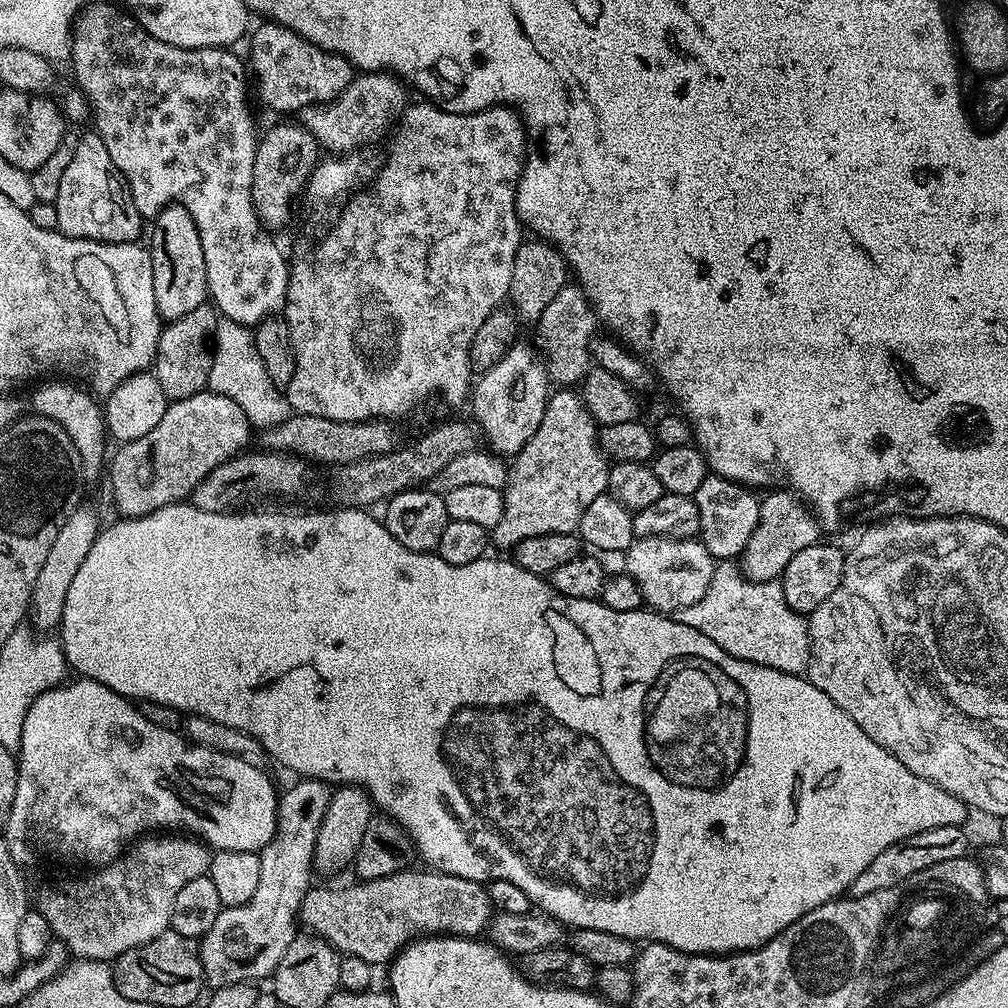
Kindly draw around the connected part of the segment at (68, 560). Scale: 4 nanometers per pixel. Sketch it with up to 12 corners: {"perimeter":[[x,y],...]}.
{"perimeter":[[95,510],[66,518],[38,570],[31,619],[59,625],[66,594],[101,527]]}

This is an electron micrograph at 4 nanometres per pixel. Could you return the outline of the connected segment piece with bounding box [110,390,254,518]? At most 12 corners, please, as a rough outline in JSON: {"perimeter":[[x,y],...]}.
{"perimeter":[[203,390],[169,403],[111,457],[124,518],[192,495],[249,447],[242,406]]}

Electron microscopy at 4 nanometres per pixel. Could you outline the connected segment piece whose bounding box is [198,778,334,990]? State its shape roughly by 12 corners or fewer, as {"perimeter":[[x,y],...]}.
{"perimeter":[[334,788],[279,793],[250,902],[199,937],[209,989],[267,981],[314,884]]}

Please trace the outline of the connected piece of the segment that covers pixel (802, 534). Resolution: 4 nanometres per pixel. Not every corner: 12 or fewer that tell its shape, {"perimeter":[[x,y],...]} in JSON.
{"perimeter":[[791,490],[761,499],[738,563],[779,580],[790,558],[821,543],[822,525]]}

